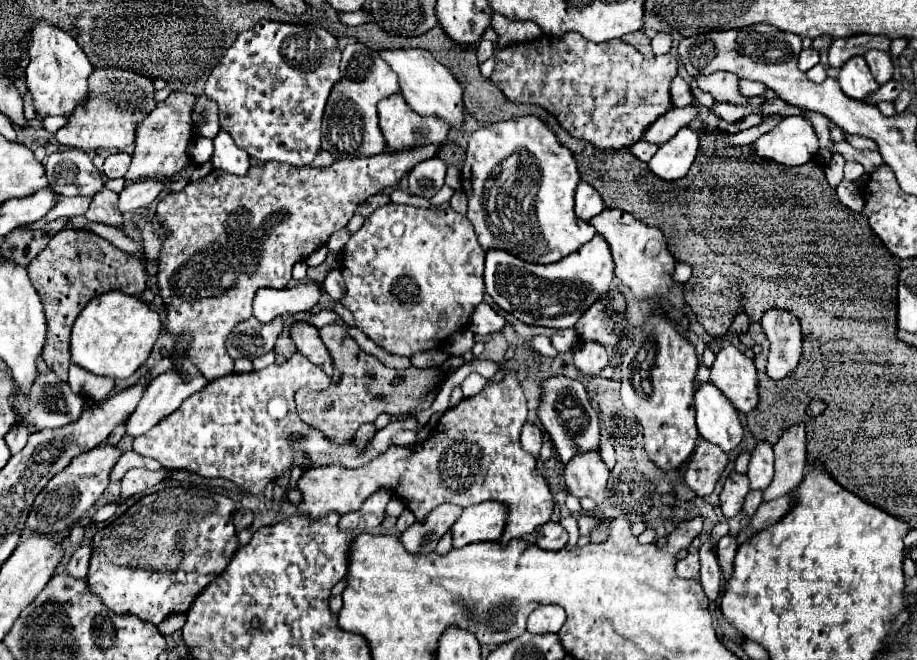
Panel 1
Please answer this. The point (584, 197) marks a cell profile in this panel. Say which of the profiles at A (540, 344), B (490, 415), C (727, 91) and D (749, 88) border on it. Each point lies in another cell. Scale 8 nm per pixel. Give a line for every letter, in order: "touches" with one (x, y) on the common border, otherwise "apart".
A: apart
B: apart
C: apart
D: apart

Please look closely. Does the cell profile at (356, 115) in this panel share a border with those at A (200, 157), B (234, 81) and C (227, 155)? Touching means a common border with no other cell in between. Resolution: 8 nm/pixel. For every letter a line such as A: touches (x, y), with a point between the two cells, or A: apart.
A: apart
B: touches (328, 100)
C: apart

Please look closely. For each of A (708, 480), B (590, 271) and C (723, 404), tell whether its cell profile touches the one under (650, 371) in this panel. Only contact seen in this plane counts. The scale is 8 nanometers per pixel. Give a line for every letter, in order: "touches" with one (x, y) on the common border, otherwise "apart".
A: touches (691, 455)
B: apart
C: touches (694, 411)

